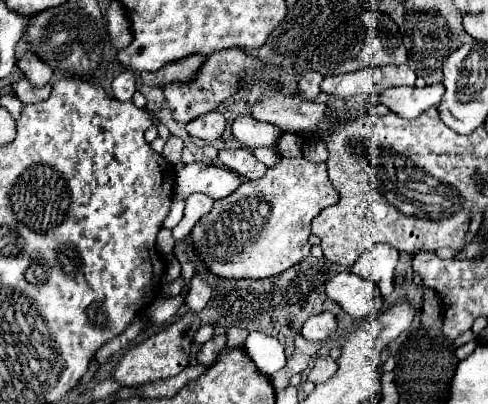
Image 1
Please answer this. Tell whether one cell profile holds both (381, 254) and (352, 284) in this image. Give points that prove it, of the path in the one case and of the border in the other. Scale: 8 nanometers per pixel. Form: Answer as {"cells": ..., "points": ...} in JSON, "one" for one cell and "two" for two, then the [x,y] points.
{"cells":"two","points":[[349,269],[357,274],[357,276],[368,278],[377,284],[385,298]]}

